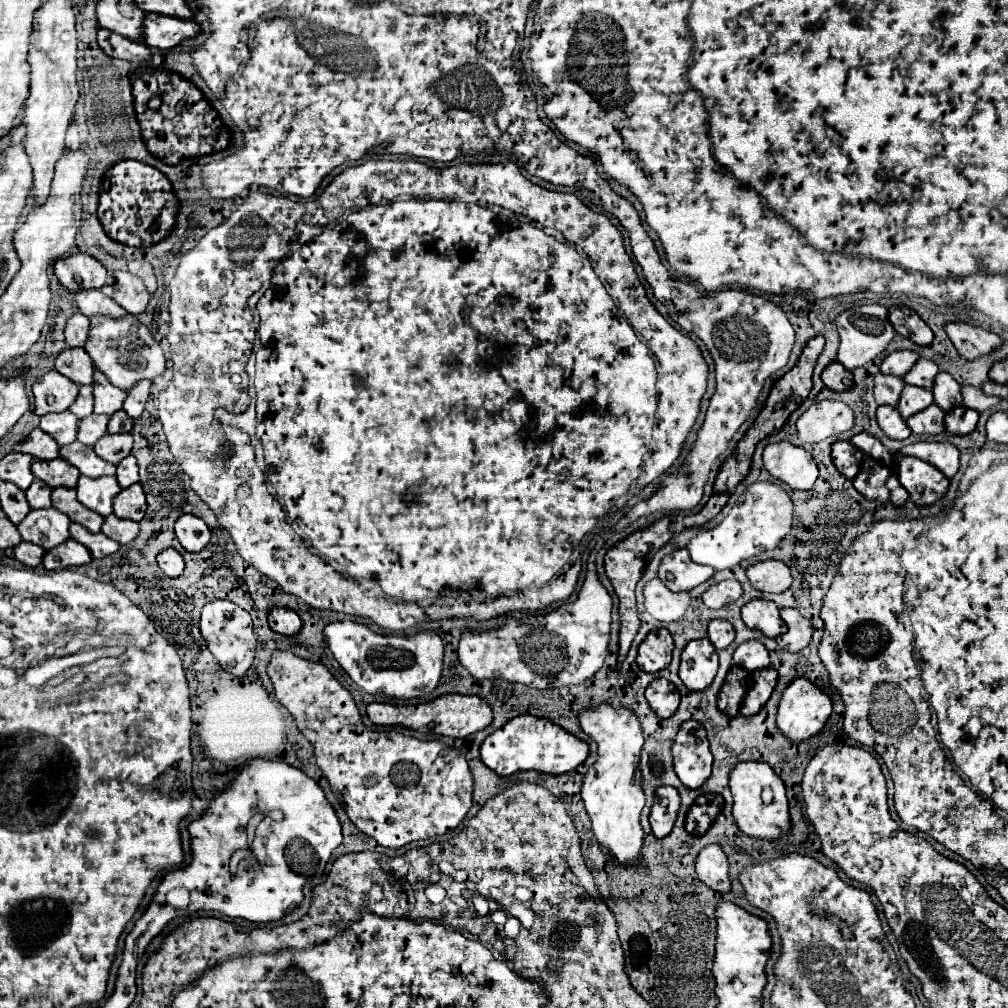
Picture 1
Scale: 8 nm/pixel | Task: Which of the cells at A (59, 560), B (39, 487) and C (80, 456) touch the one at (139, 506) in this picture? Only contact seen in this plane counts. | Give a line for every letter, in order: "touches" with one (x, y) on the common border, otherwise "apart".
A: apart
B: apart
C: apart

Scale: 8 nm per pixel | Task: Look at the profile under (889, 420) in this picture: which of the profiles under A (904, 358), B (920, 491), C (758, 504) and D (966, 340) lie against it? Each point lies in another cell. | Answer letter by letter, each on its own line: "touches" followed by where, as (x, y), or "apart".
A: apart
B: apart
C: apart
D: apart

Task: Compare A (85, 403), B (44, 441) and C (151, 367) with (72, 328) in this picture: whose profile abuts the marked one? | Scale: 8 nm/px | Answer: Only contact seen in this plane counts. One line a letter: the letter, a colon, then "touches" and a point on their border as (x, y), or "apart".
A: apart
B: apart
C: touches (88, 331)

